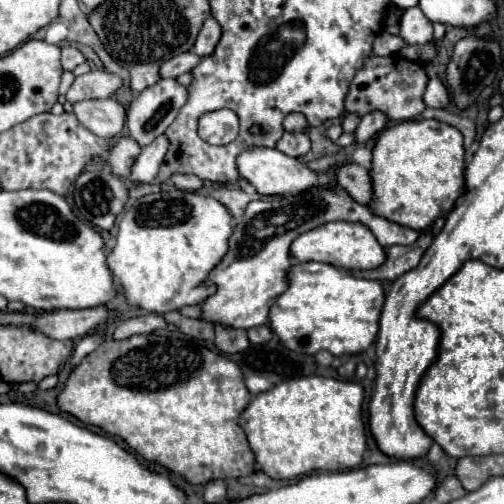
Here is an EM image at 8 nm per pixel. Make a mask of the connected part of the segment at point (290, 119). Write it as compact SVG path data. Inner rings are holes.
M289 114L283 122L283 128L285 132L309 132L309 126L307 126L307 120L303 114Z

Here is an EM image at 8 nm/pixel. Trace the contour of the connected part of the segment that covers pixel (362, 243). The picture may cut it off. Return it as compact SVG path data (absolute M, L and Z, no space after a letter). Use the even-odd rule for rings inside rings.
M327 222L315 230L309 230L309 234L301 234L291 244L291 258L295 262L325 262L333 266L341 266L345 270L371 270L383 264L385 260L385 248L377 242L373 232L363 224L351 224L351 222Z

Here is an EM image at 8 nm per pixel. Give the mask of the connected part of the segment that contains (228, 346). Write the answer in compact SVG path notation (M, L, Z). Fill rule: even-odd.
M215 326L215 346L223 354L237 354L249 348L247 332L245 330L231 330L223 326Z

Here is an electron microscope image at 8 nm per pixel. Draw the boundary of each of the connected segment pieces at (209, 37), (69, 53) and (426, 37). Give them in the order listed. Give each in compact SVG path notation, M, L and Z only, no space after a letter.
M209 16L209 18L205 20L205 24L203 24L199 36L197 36L197 42L195 42L195 48L193 48L193 50L195 50L195 54L199 54L201 58L203 58L203 56L209 56L209 54L215 50L215 46L219 44L219 40L221 40L219 22Z
M67 46L67 48L61 50L61 66L63 66L65 70L73 70L75 66L79 66L79 64L83 64L83 62L85 62L85 58L83 58L83 54L81 54L77 48Z
M419 6L407 8L399 20L399 26L401 26L399 36L407 44L425 46L433 40L433 24L427 20L427 16L423 16Z

